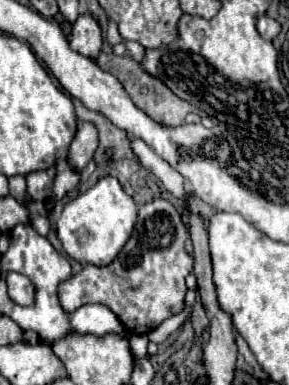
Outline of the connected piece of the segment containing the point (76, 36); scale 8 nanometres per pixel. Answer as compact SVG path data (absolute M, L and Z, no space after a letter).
M78 16L78 20L72 26L70 48L86 58L96 60L96 56L100 54L100 48L102 48L102 34L100 34L100 26L94 18Z

